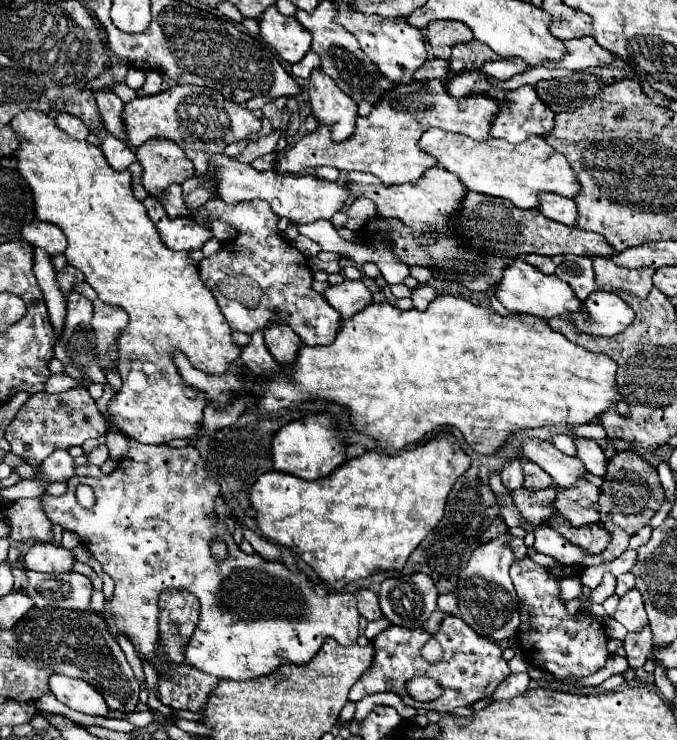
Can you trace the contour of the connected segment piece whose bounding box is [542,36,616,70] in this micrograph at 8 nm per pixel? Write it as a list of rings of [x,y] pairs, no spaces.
[[[592,36],[576,38],[576,40],[564,40],[566,54],[560,62],[542,62],[544,68],[556,70],[556,68],[566,68],[566,70],[586,70],[594,68],[600,64],[612,62],[616,56],[598,46],[598,42]]]

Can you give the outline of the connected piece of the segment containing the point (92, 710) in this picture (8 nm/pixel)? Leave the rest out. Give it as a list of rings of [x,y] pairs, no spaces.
[[[52,674],[52,678],[48,678],[48,686],[50,692],[62,704],[78,712],[92,714],[92,716],[104,716],[108,712],[108,706],[100,696],[100,692],[96,692],[88,682],[80,678],[70,678],[66,674]]]

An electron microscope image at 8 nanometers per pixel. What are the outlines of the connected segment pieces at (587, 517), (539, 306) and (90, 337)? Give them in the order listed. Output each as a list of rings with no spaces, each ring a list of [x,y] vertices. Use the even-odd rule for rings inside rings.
[[[588,480],[580,482],[580,486],[570,486],[568,490],[556,486],[560,490],[560,498],[552,502],[556,506],[556,514],[560,518],[568,518],[572,526],[584,524],[598,524],[598,486],[590,484]]]
[[[520,258],[512,260],[504,268],[504,274],[494,288],[494,294],[508,310],[518,312],[518,314],[532,314],[532,316],[538,316],[538,318],[558,316],[558,318],[566,320],[570,312],[582,310],[580,300],[576,298],[576,294],[572,294],[570,286],[564,280],[560,280],[556,274],[544,274],[538,268],[534,268],[532,264],[528,264],[526,260],[520,260]]]
[[[70,292],[66,322],[64,322],[62,334],[56,340],[54,356],[64,364],[64,374],[68,374],[70,378],[78,382],[88,382],[88,384],[94,384],[94,382],[102,384],[106,380],[106,374],[100,368],[100,354],[96,350],[96,334],[92,334],[90,318],[92,318],[92,302],[78,292]]]

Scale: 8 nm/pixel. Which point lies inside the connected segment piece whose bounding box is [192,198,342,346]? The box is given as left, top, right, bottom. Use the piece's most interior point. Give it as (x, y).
(255, 277)

